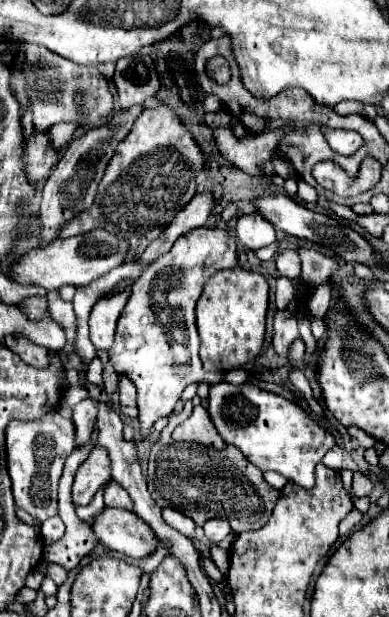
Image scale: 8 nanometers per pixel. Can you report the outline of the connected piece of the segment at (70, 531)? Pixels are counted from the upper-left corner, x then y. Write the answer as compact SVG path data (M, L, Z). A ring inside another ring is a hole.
M92 439L92 441L86 443L86 445L82 445L80 449L74 449L72 455L66 459L66 467L64 467L64 473L62 473L62 479L60 479L60 489L58 489L58 495L60 495L60 499L58 499L60 519L62 519L64 525L66 525L66 533L64 533L64 537L62 537L60 541L56 541L54 545L50 545L50 547L46 549L46 555L44 555L48 561L60 561L60 565L62 565L64 569L68 569L68 571L72 571L74 567L78 567L80 559L86 557L86 555L98 545L98 543L96 543L96 535L92 535L90 525L88 525L88 523L82 523L82 521L76 517L76 513L74 513L74 503L72 503L72 497L70 497L70 487L72 487L72 481L74 481L74 473L76 473L76 469L86 461L86 457L90 455L90 451L92 451L94 447L96 447L96 439Z

